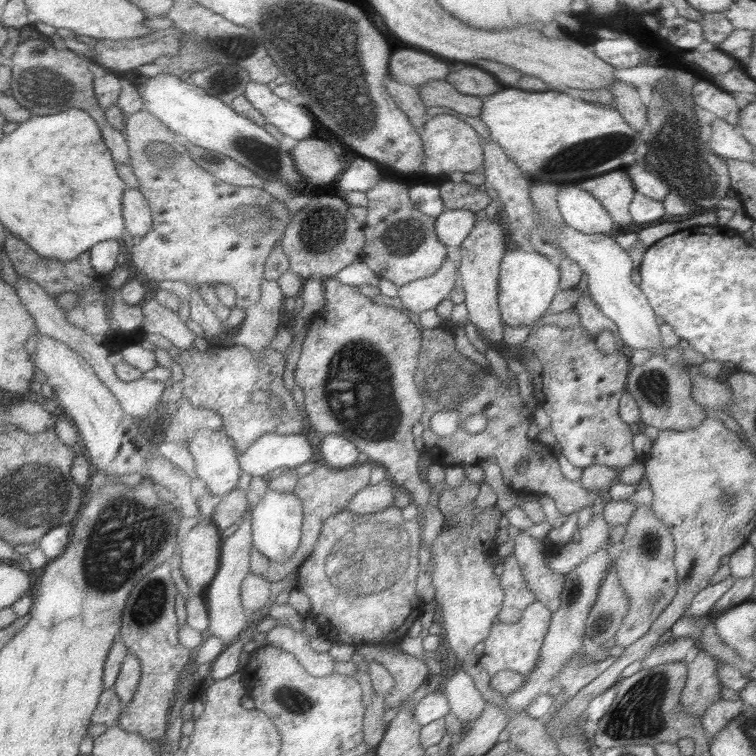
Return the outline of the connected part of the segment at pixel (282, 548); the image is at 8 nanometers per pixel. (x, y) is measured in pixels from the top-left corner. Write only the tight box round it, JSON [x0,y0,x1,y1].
[251,490,303,564]

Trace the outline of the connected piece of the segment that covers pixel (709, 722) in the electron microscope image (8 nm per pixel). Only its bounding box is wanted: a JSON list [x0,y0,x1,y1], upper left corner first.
[699,698,745,738]

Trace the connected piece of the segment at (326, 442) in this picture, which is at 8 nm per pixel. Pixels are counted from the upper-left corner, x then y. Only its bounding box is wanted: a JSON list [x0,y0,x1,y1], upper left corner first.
[317,434,357,470]

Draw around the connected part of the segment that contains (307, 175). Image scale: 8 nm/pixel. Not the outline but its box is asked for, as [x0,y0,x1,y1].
[289,138,345,186]

